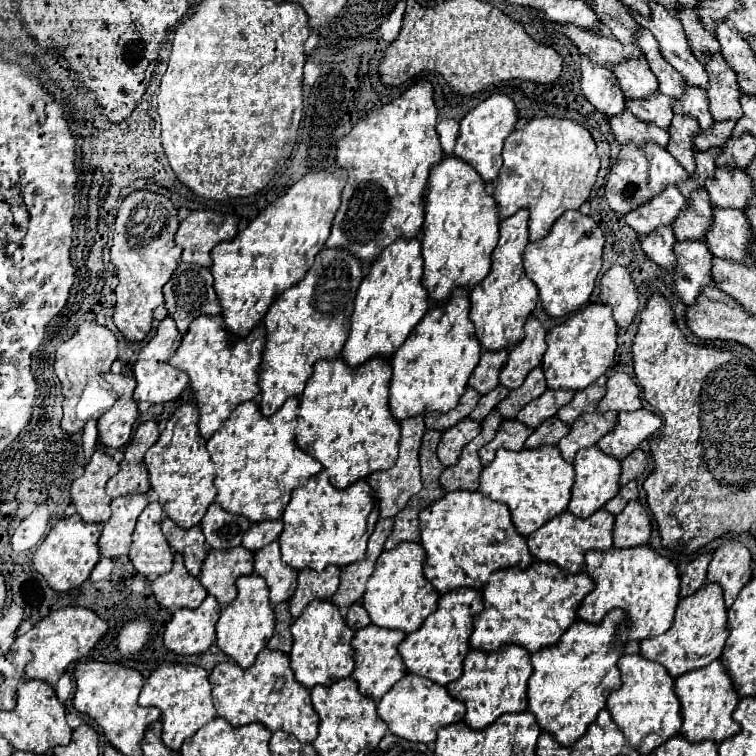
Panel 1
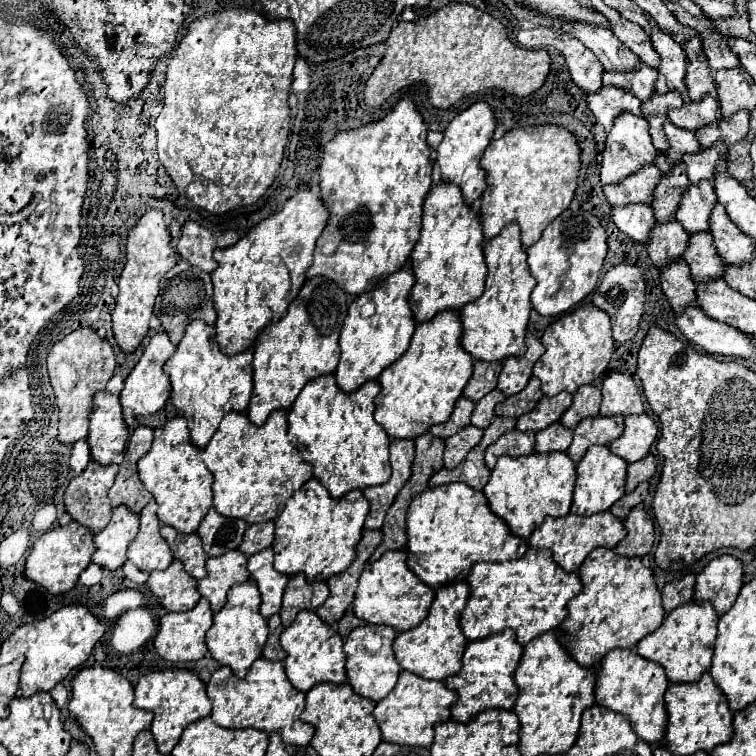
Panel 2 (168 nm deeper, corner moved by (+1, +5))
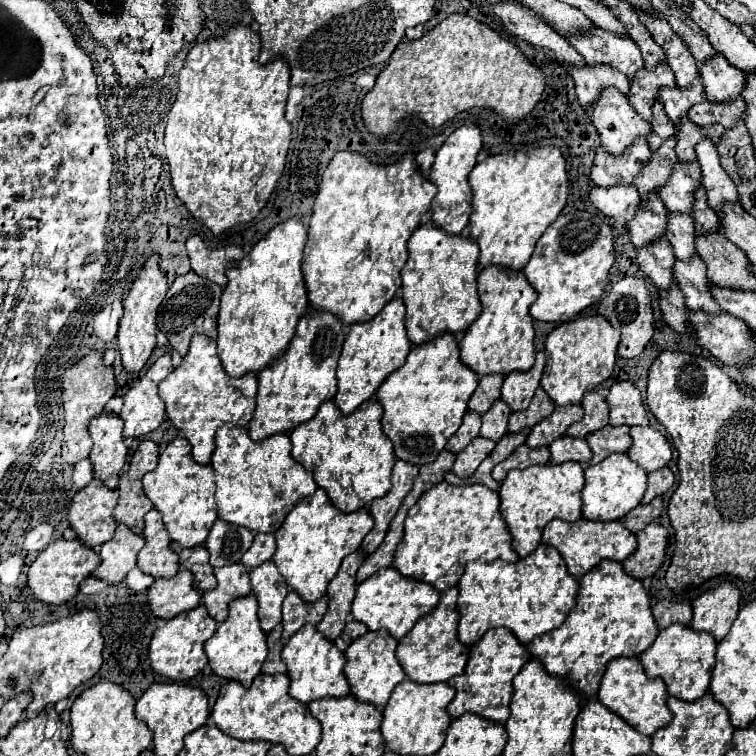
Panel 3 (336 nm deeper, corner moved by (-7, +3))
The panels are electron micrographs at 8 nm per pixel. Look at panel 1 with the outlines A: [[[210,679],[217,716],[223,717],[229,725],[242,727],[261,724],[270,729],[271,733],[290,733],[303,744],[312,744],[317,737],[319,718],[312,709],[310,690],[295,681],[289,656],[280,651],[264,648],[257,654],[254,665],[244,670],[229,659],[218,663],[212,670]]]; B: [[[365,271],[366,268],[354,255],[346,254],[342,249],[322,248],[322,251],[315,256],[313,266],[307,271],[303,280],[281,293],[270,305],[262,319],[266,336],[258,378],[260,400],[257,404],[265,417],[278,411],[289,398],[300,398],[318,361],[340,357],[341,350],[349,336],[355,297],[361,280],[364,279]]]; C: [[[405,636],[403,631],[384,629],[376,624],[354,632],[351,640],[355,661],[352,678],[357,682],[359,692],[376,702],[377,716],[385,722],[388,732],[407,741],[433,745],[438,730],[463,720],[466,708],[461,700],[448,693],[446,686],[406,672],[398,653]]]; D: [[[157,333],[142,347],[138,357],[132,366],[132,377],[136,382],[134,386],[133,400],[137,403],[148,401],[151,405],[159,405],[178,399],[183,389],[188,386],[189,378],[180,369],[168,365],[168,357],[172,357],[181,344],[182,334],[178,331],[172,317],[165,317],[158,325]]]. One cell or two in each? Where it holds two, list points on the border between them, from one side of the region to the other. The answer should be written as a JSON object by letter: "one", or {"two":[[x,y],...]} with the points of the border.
{"A":"one","B":"one","C":{"two":[[406,672],[391,688],[376,702]]},"D":"one"}

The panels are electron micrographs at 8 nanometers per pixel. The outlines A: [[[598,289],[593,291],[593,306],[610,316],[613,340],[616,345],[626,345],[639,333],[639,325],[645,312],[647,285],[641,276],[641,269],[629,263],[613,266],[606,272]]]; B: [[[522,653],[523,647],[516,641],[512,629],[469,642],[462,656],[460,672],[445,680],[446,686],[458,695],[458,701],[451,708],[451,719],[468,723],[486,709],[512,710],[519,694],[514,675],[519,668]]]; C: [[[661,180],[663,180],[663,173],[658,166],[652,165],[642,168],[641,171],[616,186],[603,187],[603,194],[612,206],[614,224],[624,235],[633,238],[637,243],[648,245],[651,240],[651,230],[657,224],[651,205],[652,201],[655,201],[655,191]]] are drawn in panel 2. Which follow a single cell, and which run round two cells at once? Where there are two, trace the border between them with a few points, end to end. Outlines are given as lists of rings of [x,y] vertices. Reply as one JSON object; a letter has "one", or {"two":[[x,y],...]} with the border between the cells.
{"A":"one","B":"one","C":{"two":[[650,206],[645,203],[630,203],[627,206],[612,207]]}}

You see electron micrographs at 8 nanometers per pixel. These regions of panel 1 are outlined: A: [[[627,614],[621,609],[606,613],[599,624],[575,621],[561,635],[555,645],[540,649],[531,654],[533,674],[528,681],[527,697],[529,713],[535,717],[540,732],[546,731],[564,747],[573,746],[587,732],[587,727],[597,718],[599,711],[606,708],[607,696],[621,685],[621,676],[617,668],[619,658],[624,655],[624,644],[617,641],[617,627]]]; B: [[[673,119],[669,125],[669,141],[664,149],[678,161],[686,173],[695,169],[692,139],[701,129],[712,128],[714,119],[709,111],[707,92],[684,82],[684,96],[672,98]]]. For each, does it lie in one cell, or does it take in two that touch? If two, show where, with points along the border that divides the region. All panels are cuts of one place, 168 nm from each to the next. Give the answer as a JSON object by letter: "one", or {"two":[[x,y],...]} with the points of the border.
{"A":"one","B":{"two":[[673,114],[686,113],[692,115],[696,118],[701,128]]}}

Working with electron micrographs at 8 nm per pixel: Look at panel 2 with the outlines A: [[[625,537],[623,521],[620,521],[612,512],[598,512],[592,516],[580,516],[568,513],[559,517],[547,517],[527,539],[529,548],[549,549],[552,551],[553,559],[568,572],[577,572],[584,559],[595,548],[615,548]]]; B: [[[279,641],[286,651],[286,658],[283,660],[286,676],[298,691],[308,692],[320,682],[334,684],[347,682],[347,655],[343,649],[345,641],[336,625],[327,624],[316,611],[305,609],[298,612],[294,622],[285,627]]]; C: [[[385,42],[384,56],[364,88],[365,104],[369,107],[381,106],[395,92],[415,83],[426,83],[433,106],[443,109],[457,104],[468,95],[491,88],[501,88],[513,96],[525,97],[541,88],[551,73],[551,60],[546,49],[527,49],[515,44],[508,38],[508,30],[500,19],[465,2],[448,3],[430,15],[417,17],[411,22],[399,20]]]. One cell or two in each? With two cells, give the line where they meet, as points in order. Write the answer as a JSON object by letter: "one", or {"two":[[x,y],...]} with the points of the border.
{"A":"one","B":"one","C":"one"}

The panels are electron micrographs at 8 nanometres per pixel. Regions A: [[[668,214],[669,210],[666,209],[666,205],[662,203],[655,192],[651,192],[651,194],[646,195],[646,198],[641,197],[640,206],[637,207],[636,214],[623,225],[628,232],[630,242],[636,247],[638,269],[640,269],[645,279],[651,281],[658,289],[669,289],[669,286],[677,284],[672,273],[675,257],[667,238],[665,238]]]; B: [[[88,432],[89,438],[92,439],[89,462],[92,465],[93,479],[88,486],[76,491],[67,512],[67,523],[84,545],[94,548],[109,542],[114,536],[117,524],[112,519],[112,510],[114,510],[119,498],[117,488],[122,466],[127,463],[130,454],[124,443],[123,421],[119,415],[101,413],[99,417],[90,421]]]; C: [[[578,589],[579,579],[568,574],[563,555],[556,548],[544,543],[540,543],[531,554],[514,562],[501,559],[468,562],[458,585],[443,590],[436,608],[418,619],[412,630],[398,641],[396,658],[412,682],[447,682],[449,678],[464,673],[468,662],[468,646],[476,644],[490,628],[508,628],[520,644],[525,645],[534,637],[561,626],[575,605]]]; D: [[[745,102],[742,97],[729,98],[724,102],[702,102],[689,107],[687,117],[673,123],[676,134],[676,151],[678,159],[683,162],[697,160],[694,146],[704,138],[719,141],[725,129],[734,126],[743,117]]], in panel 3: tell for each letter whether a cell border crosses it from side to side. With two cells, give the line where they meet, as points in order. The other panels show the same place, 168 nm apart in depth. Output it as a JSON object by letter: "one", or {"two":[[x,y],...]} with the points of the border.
{"A":{"two":[[664,237],[658,237],[643,246],[636,247]]},"B":{"two":[[93,479],[100,480],[109,489],[116,491]]},"C":{"two":[[457,586],[458,596],[455,603],[458,615],[456,636],[467,646]]},"D":{"two":[[687,117],[701,126],[719,123],[724,129]]}}

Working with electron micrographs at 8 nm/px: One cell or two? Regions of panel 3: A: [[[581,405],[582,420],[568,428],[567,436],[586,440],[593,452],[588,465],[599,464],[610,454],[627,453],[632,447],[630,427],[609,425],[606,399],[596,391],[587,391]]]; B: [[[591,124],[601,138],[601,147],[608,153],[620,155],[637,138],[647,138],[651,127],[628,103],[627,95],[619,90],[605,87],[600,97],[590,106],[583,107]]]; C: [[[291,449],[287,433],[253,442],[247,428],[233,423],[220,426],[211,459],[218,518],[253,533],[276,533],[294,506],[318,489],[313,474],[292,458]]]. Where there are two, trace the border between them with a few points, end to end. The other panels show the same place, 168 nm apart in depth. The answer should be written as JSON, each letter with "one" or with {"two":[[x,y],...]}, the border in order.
{"A":{"two":[[608,425],[592,431],[584,438]]},"B":"one","C":"one"}

